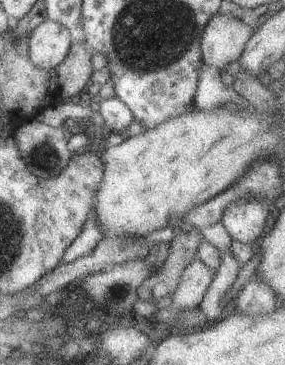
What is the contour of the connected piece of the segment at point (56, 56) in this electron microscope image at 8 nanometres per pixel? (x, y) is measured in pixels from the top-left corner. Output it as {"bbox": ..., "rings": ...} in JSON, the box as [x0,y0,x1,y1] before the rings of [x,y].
{"bbox":[28,18,71,71],"rings":[[[45,18],[29,35],[28,56],[31,63],[43,71],[55,70],[67,55],[71,43],[70,30]]]}

